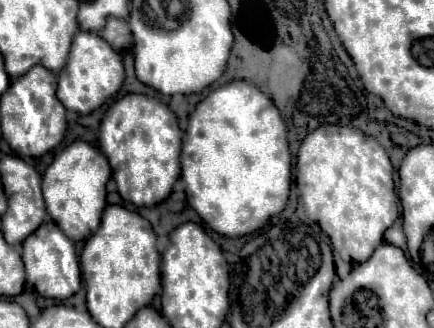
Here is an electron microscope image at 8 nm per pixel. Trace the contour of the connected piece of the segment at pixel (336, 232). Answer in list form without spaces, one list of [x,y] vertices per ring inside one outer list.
[[[318,126],[302,140],[296,156],[296,188],[308,218],[320,224],[332,240],[332,248],[352,262],[366,262],[382,242],[384,230],[398,218],[392,164],[386,150],[378,140],[352,126]]]

